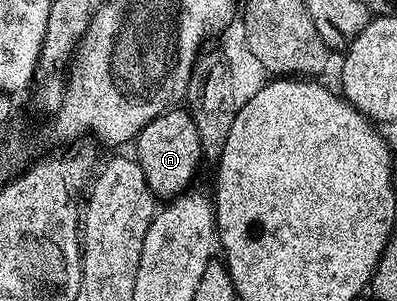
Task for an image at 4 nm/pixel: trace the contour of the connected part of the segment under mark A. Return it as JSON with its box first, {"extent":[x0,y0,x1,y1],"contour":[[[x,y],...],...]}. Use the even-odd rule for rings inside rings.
{"extent":[135,110,203,198],"contour":[[[170,110],[147,122],[137,135],[135,147],[135,159],[147,178],[147,186],[157,198],[178,195],[188,185],[185,183],[196,174],[197,167],[203,164],[199,130],[185,110]]]}

